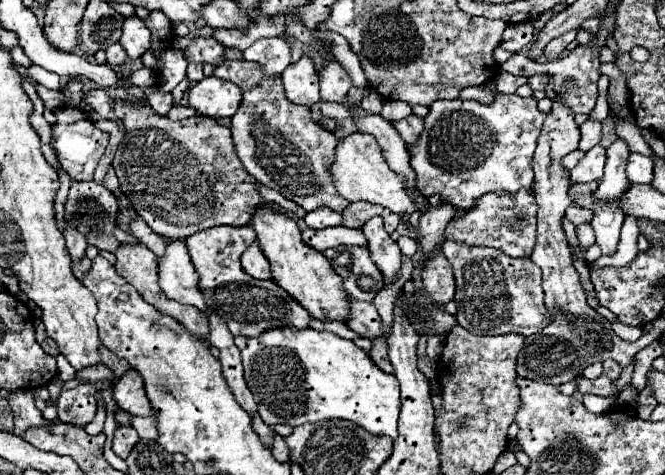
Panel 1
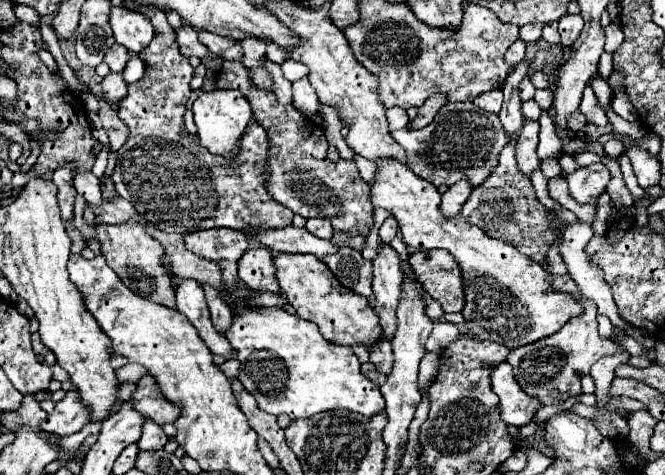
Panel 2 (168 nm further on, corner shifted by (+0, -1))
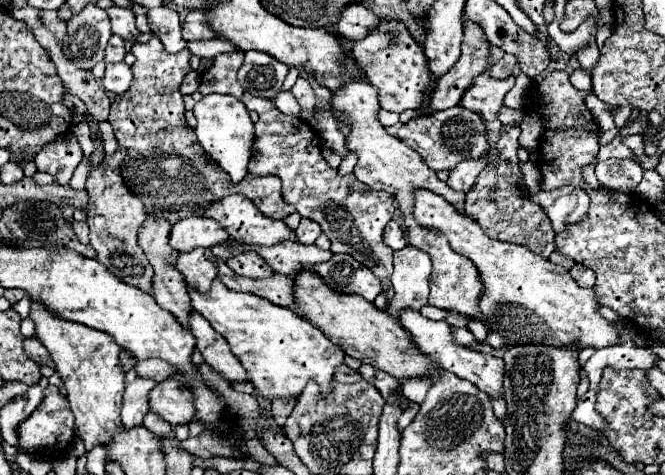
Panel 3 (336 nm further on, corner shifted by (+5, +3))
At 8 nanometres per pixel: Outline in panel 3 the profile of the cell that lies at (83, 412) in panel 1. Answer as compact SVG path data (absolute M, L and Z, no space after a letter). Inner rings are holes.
M48 385L44 389L44 401L30 415L28 421L20 425L22 451L34 453L42 447L66 449L74 439L74 415L68 407L68 399L58 391L58 387Z

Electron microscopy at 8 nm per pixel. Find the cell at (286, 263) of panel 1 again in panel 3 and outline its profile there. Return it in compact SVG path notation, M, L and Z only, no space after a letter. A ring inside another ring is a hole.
M302 267L302 271L296 271L292 275L294 283L294 307L302 311L302 315L316 325L332 343L344 349L346 355L360 359L362 363L370 363L382 371L388 371L390 375L398 379L418 377L428 371L428 361L420 357L420 351L414 343L408 343L408 335L404 335L404 327L396 323L386 311L376 309L372 303L368 303L360 295L346 295L332 291L324 279L308 269Z

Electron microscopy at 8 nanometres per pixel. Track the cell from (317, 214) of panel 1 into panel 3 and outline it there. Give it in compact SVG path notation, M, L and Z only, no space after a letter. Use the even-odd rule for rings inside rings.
M302 219L298 229L296 229L296 235L298 235L298 243L314 243L318 235L322 235L322 229L316 221L310 221L310 219Z

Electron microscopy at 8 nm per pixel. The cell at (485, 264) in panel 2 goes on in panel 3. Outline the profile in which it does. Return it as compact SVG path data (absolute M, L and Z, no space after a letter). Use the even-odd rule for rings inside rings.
M414 189L414 211L412 211L414 219L418 221L420 227L426 227L430 231L438 231L442 235L446 235L450 247L464 255L466 259L470 259L478 273L480 273L480 281L482 281L482 297L478 303L478 309L484 317L484 321L488 323L488 331L498 331L506 337L508 345L522 345L522 343L544 343L544 345L572 345L572 343L580 343L580 347L608 347L612 343L616 343L616 329L610 321L602 319L596 313L596 299L594 299L594 291L592 289L584 289L578 287L576 281L568 275L566 269L552 265L548 259L528 251L528 247L524 245L516 245L516 243L506 243L506 241L496 241L490 239L484 231L480 231L478 223L474 219L468 219L468 215L458 213L456 207L452 203L448 203L444 197L428 191L428 189Z

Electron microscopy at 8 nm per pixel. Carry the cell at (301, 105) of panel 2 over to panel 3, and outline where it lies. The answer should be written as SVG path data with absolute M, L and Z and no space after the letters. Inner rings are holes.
M298 77L298 81L296 81L294 87L292 87L292 95L296 97L296 101L298 101L300 107L302 107L300 117L302 117L304 121L312 121L316 101L314 101L314 91L312 91L310 83L308 83L304 77Z

